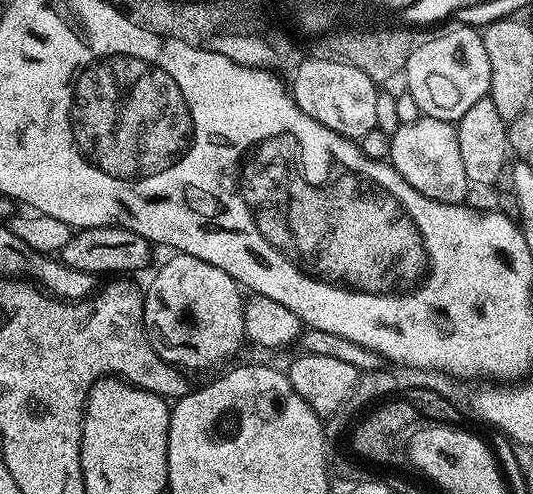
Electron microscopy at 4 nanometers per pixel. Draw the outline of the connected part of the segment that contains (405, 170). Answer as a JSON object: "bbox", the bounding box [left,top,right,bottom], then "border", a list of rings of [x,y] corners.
{"bbox":[389,117,470,203],"border":[[[419,117],[416,122],[401,124],[391,135],[389,162],[414,189],[441,203],[462,203],[470,190],[456,128],[438,118]]]}

